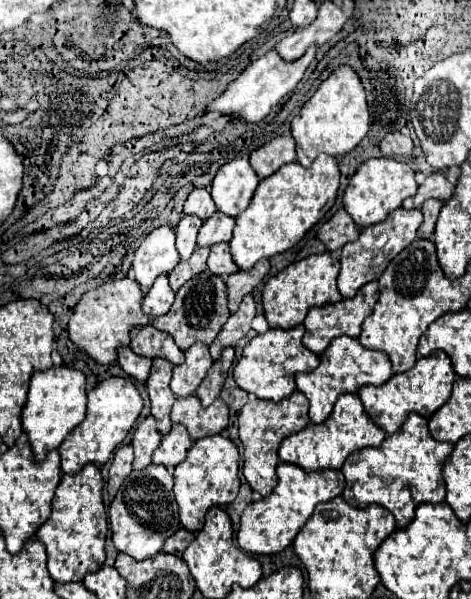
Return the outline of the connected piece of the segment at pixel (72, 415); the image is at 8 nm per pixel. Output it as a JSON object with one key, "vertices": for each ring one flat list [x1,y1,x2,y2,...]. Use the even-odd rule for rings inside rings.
{"vertices":[[62,364,50,370,38,370,30,378,28,400,22,410,22,428,28,432,36,458,44,458,48,450,54,450,80,424,86,416,86,376,74,366]]}

